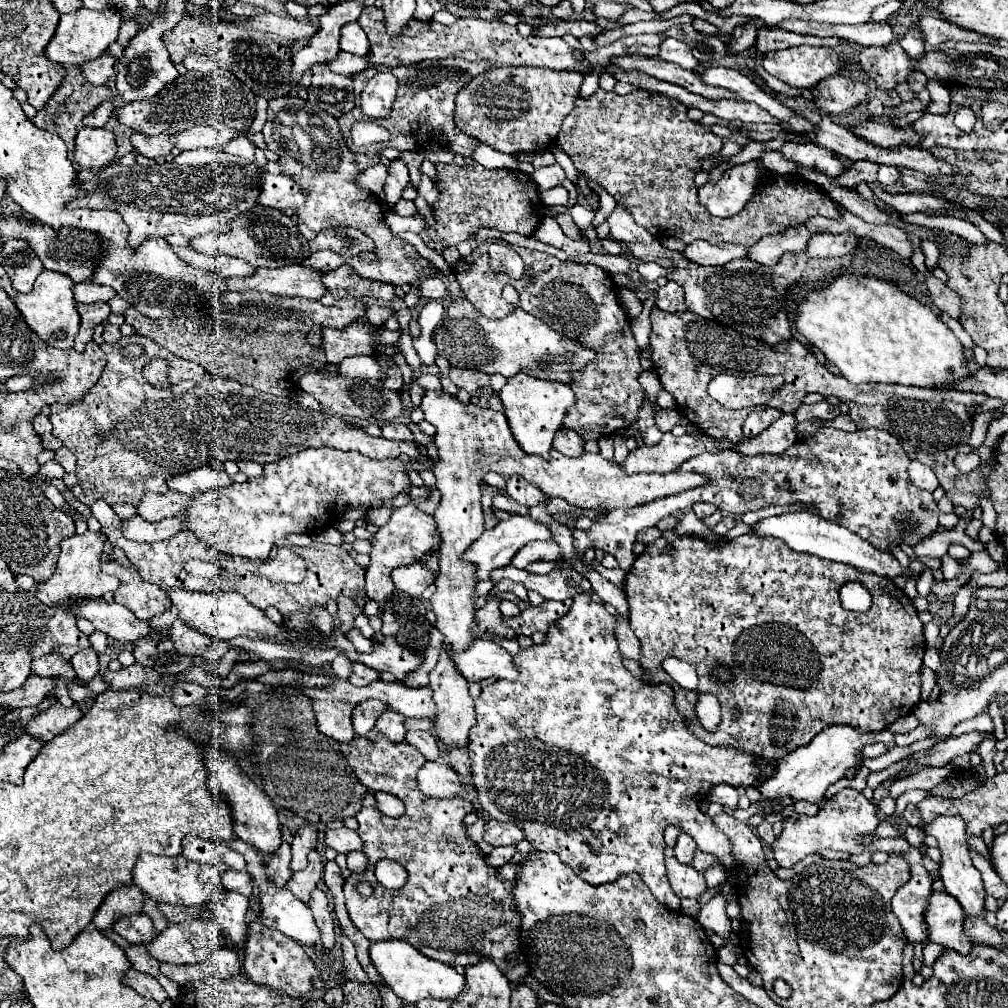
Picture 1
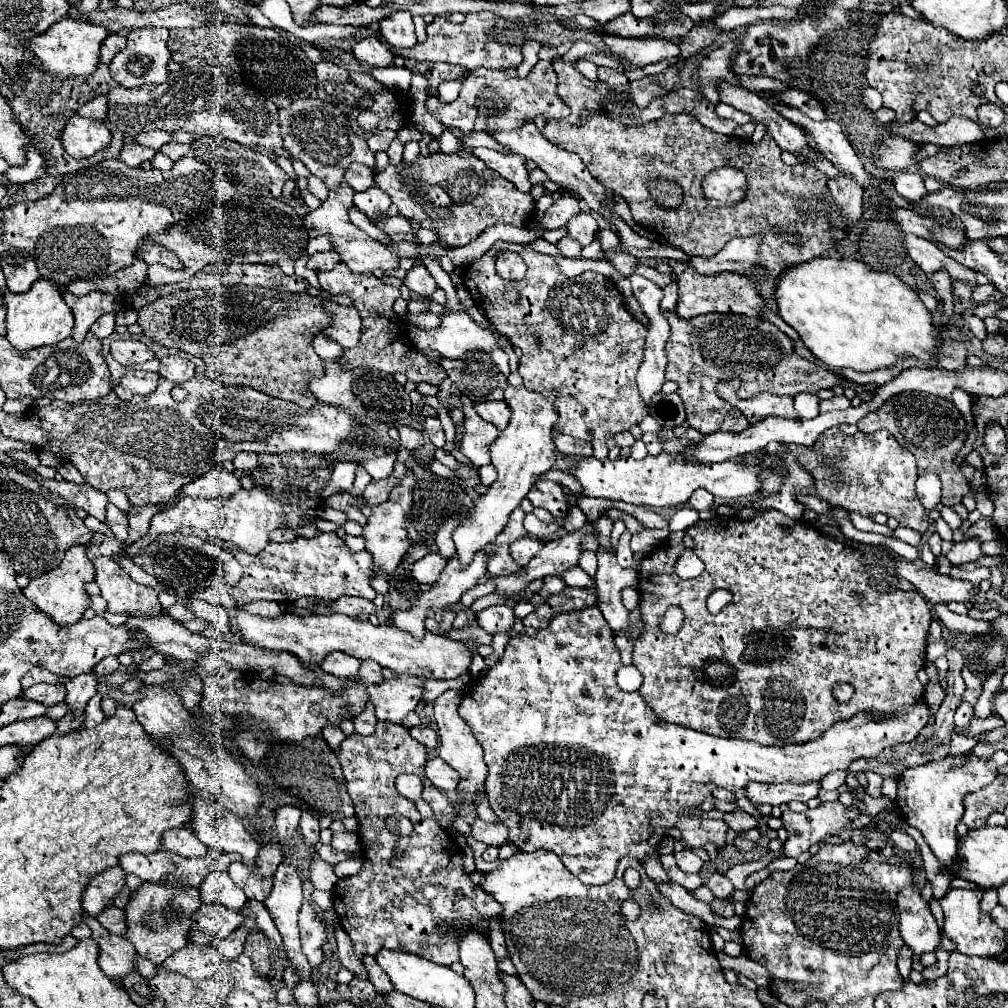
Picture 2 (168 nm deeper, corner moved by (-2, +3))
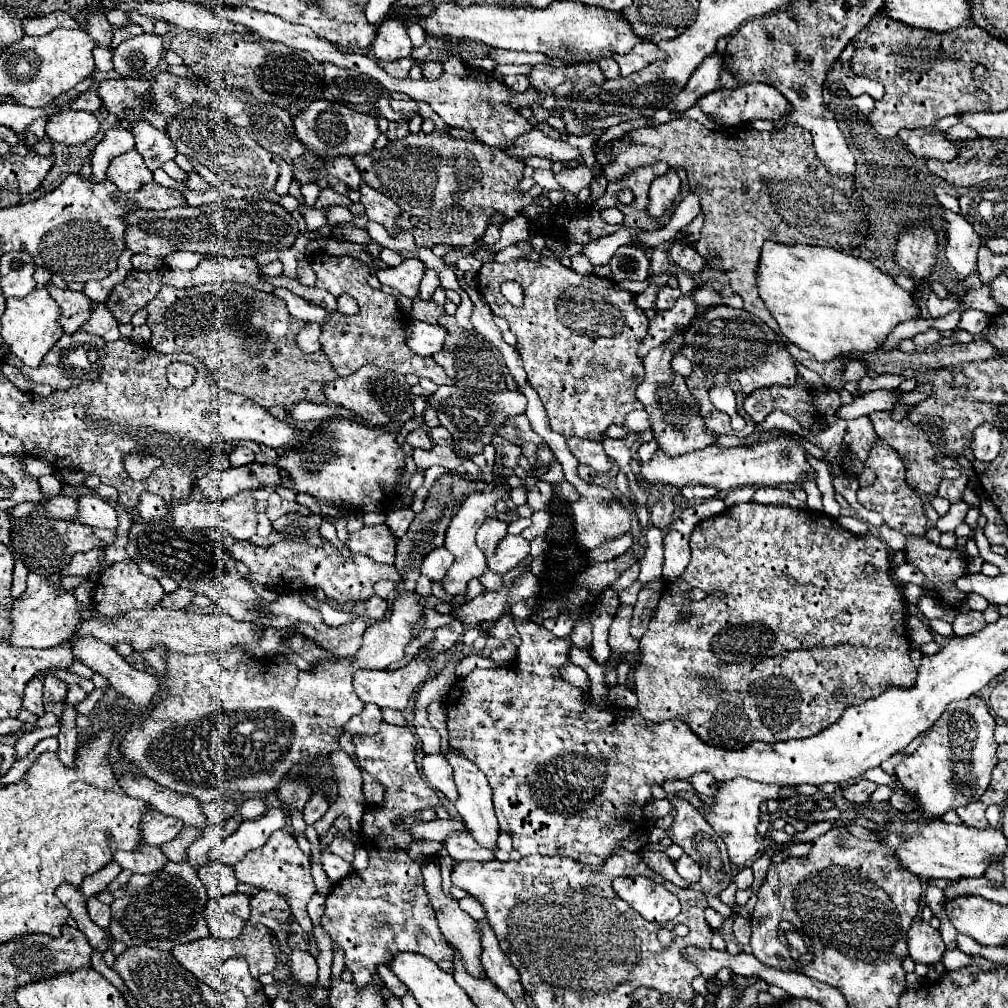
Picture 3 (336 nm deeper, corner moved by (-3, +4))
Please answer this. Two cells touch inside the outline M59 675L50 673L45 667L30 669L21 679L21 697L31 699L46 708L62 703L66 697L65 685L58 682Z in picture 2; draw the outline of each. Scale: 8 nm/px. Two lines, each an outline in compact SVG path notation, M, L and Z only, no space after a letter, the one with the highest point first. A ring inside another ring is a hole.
M37 666L30 669L24 677L21 679L22 690L27 690L32 685L37 685L37 683L48 683L54 684L58 682L59 675L54 675L50 673L45 667Z
M59 682L54 684L37 683L27 690L22 690L22 698L31 699L38 704L44 704L46 708L57 703L62 703L66 697L65 685Z

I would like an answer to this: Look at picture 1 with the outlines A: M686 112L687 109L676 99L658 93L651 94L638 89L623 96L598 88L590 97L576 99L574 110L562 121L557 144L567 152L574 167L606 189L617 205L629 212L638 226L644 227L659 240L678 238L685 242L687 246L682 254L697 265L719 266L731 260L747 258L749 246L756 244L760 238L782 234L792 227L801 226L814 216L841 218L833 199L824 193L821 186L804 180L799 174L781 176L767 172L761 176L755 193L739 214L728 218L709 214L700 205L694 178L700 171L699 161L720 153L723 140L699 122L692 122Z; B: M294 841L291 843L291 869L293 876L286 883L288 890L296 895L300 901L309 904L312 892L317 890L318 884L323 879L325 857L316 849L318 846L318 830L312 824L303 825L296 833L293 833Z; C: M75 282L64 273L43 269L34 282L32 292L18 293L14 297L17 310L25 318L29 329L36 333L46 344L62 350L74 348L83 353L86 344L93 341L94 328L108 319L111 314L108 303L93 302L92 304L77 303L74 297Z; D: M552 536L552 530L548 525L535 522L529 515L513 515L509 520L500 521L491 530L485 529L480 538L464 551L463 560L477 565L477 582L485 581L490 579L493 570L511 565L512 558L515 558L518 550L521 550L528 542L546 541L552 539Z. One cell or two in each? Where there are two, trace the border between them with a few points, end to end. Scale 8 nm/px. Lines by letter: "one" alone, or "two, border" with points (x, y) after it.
A: two, border (687, 245), (696, 239), (706, 239), (715, 244), (733, 242), (748, 246)
B: two, border (315, 849), (307, 855), (307, 864), (301, 869), (293, 871)
C: two, border (77, 303), (75, 308), (80, 321), (73, 347)
D: one

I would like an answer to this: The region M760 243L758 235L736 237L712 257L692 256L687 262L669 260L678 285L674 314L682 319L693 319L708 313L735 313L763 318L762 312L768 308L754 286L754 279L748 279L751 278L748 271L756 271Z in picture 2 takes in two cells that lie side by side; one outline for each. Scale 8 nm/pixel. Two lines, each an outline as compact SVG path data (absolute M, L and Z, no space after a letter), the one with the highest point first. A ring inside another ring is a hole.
M758 235L736 237L726 243L720 252L709 258L692 256L687 259L688 265L700 275L710 276L719 273L737 273L750 275L748 271L756 271L758 249L761 238Z
M669 260L672 272L677 278L678 295L674 314L682 319L693 319L708 313L735 313L748 317L763 318L762 312L768 309L762 296L754 286L754 279L737 273L719 273L704 276L692 269L688 262Z

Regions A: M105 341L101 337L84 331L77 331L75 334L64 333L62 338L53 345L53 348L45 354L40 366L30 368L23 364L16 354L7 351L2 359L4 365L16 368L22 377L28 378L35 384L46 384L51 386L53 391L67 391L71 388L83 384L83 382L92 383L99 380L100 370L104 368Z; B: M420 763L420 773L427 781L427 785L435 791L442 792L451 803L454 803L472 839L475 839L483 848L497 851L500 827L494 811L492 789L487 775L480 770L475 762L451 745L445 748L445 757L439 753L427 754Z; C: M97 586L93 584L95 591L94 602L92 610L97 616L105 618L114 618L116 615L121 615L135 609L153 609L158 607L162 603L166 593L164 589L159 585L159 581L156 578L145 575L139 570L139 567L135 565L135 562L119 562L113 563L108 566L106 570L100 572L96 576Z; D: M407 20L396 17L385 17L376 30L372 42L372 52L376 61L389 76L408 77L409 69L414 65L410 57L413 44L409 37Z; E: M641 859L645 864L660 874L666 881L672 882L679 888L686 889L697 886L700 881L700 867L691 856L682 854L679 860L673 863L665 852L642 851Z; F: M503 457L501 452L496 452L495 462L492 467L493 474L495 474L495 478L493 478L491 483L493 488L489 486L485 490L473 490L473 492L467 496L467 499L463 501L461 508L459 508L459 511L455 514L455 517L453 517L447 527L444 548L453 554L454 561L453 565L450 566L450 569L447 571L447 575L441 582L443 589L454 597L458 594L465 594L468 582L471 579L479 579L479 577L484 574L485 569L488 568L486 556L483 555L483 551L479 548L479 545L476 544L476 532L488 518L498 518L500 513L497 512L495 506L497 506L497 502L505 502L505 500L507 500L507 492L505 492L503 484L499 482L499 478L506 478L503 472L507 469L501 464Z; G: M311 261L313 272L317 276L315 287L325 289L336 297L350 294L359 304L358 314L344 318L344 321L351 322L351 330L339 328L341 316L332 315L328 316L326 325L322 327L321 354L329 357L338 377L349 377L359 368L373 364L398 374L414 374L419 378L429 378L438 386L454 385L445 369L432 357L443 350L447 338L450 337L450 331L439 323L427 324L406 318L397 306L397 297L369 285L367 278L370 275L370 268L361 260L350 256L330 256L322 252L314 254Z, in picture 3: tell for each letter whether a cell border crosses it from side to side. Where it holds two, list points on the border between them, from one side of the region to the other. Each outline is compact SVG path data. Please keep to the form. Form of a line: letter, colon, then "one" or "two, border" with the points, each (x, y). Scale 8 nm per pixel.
A: one
B: two, border (444, 757), (451, 768), (457, 791), (454, 802)
C: one
D: two, border (409, 57), (399, 57), (380, 63)
E: two, border (674, 863), (678, 874), (691, 885)
F: one
G: two, border (408, 318), (405, 324), (406, 343), (419, 355), (429, 355), (431, 357)

